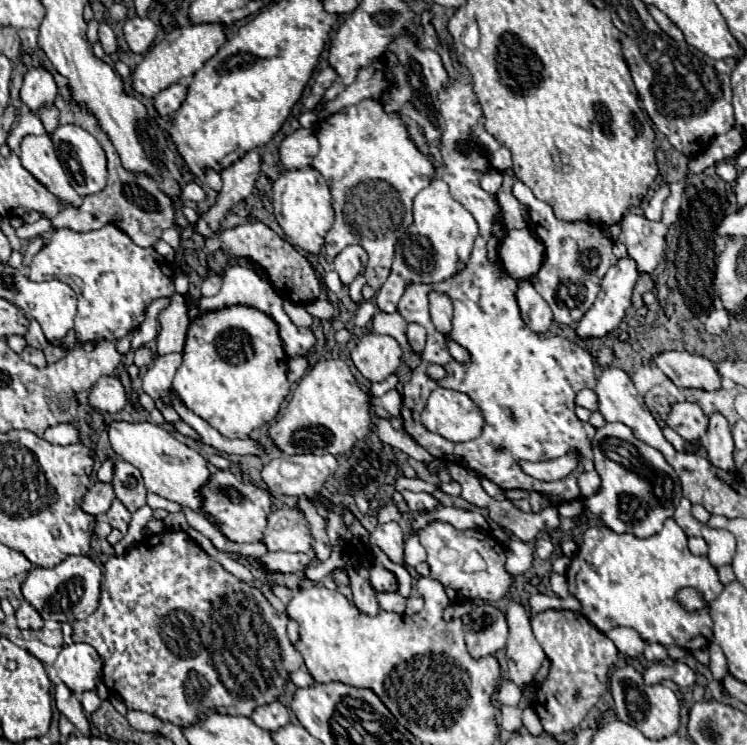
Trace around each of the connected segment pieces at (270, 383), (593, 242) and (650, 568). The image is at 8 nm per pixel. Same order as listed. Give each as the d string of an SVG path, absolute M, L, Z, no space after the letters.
M231 305L201 313L191 321L173 391L221 435L247 439L253 429L273 421L289 387L279 325L267 313L247 305Z
M515 179L513 195L519 199L519 203L523 203L529 209L531 225L535 225L535 233L545 245L545 261L537 277L531 279L531 283L537 289L537 293L549 303L553 311L553 319L557 323L561 325L577 323L587 313L587 309L593 305L599 293L601 279L597 277L597 267L603 263L603 271L607 271L611 265L617 263L617 257L611 251L613 241L605 237L603 231L591 223L585 223L585 221L571 223L571 221L557 219L551 207L545 201L539 201L531 193L531 189L519 179Z
M667 519L663 529L649 539L639 539L631 533L619 535L605 525L585 529L565 577L569 593L583 605L581 613L599 631L631 627L645 641L657 641L665 647L675 643L687 651L703 649L713 639L713 619L709 609L687 611L677 601L677 593L691 587L697 589L703 599L717 599L723 585L709 559L689 551L687 535L673 519Z

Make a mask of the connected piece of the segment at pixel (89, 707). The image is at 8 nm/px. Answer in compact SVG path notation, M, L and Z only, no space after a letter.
M95 689L85 691L85 693L83 693L83 697L81 697L81 705L83 705L83 709L85 709L85 713L87 713L87 715L91 715L91 713L99 707L99 703L101 703L101 699L99 699L99 695L97 695L97 691L95 691Z

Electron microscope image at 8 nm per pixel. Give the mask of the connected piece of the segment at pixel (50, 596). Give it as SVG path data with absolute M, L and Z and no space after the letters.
M67 557L53 569L41 569L35 567L29 571L27 579L21 585L21 593L27 603L33 605L33 609L47 621L59 621L59 623L71 623L75 619L85 619L97 609L99 601L99 585L101 585L101 569L93 563L89 557Z

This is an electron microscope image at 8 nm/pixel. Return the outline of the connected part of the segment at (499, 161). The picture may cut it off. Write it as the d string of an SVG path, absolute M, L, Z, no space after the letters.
M501 147L499 151L495 151L491 155L491 167L493 169L497 169L497 171L509 171L511 165L513 165L511 163L511 153L505 147Z

